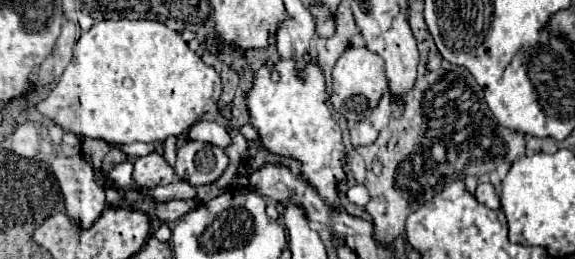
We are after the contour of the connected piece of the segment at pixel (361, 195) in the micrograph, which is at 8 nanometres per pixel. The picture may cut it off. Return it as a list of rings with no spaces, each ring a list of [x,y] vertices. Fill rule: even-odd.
[[[355,185],[355,187],[351,187],[351,189],[347,191],[347,197],[349,197],[349,201],[353,201],[353,203],[359,205],[359,207],[365,207],[365,205],[369,203],[369,199],[371,199],[371,195],[369,195],[369,191],[367,191],[365,185]]]

